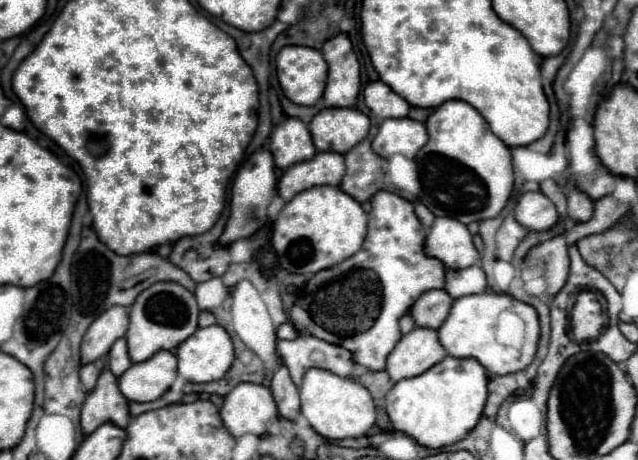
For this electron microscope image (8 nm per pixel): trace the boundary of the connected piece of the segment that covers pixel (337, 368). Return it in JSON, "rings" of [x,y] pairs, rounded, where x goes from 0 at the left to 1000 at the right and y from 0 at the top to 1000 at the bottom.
{"rings":[[[467,730],[464,739],[436,739],[436,778],[455,804],[464,839],[473,835],[473,817],[486,800],[514,804],[527,817],[549,817],[555,791],[549,765],[533,752],[505,743],[492,730]]]}

